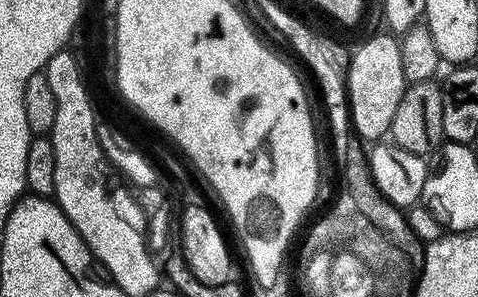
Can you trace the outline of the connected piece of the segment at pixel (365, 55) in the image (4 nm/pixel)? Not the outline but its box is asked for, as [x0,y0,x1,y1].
[346,32,408,143]

